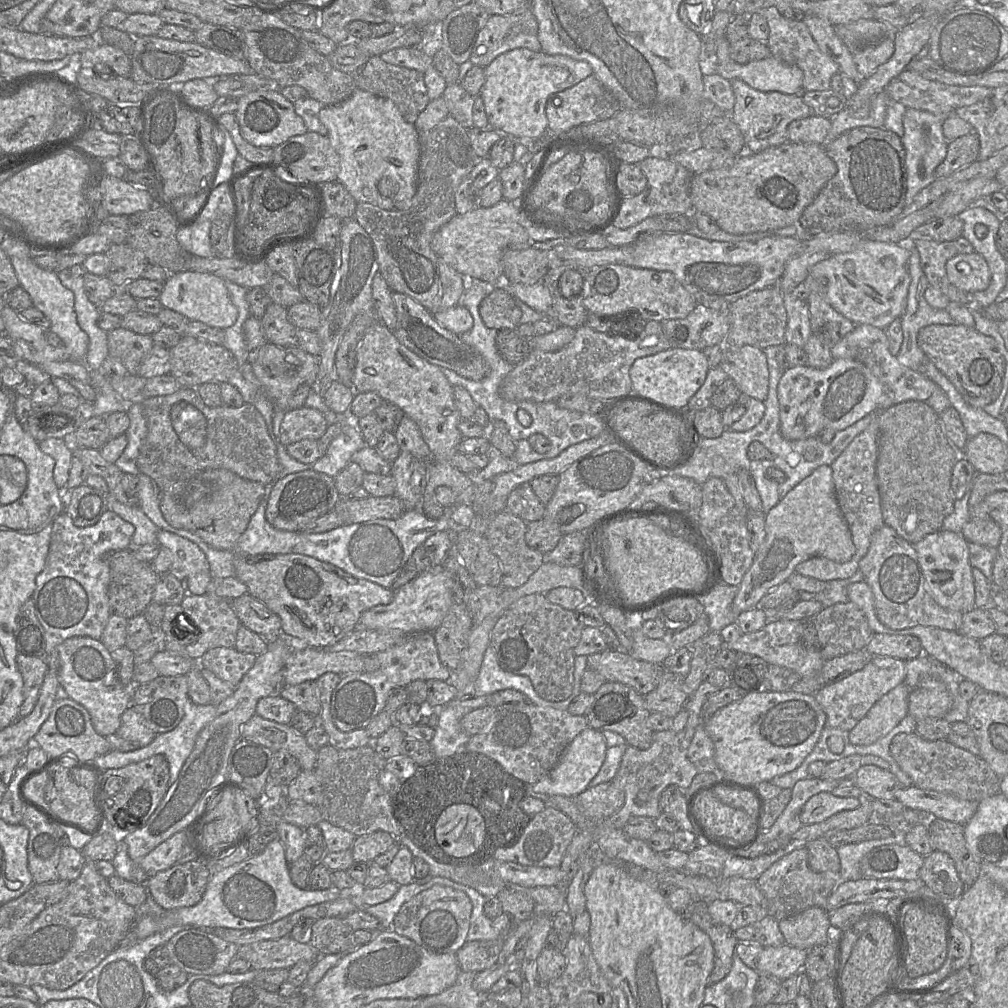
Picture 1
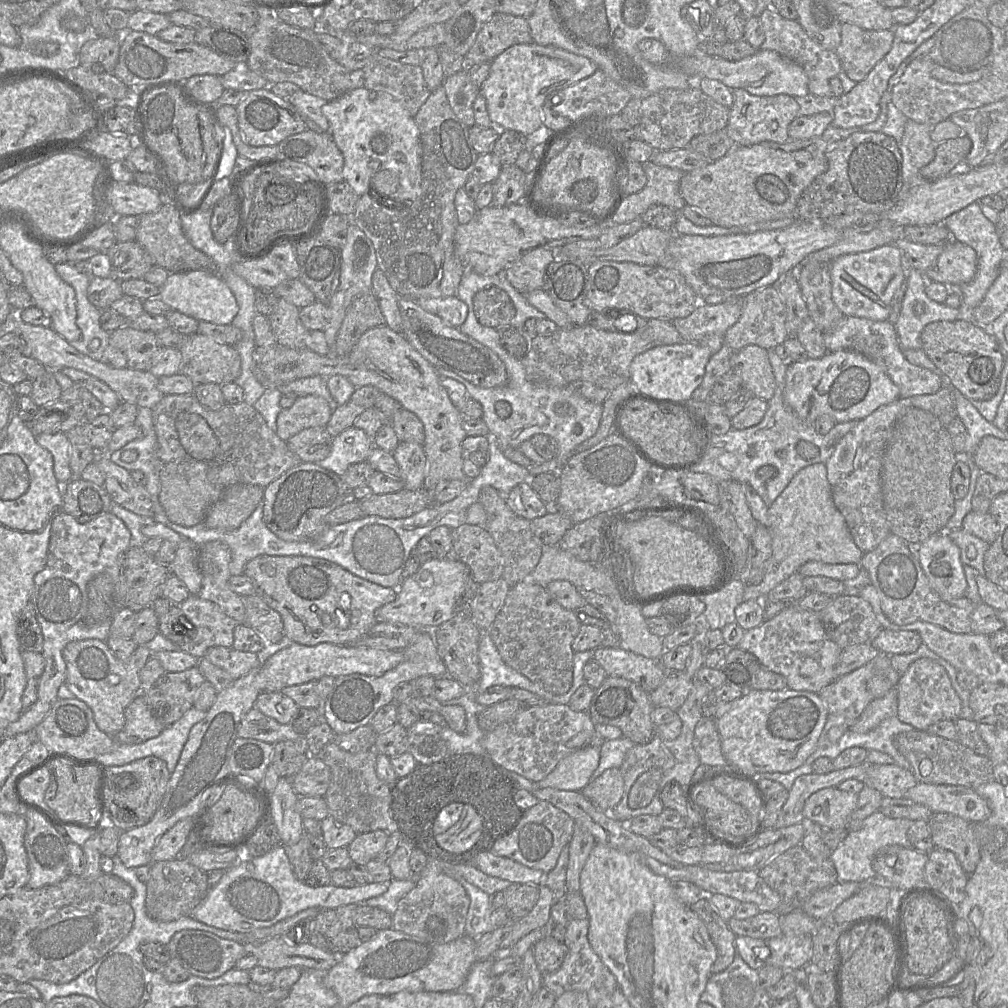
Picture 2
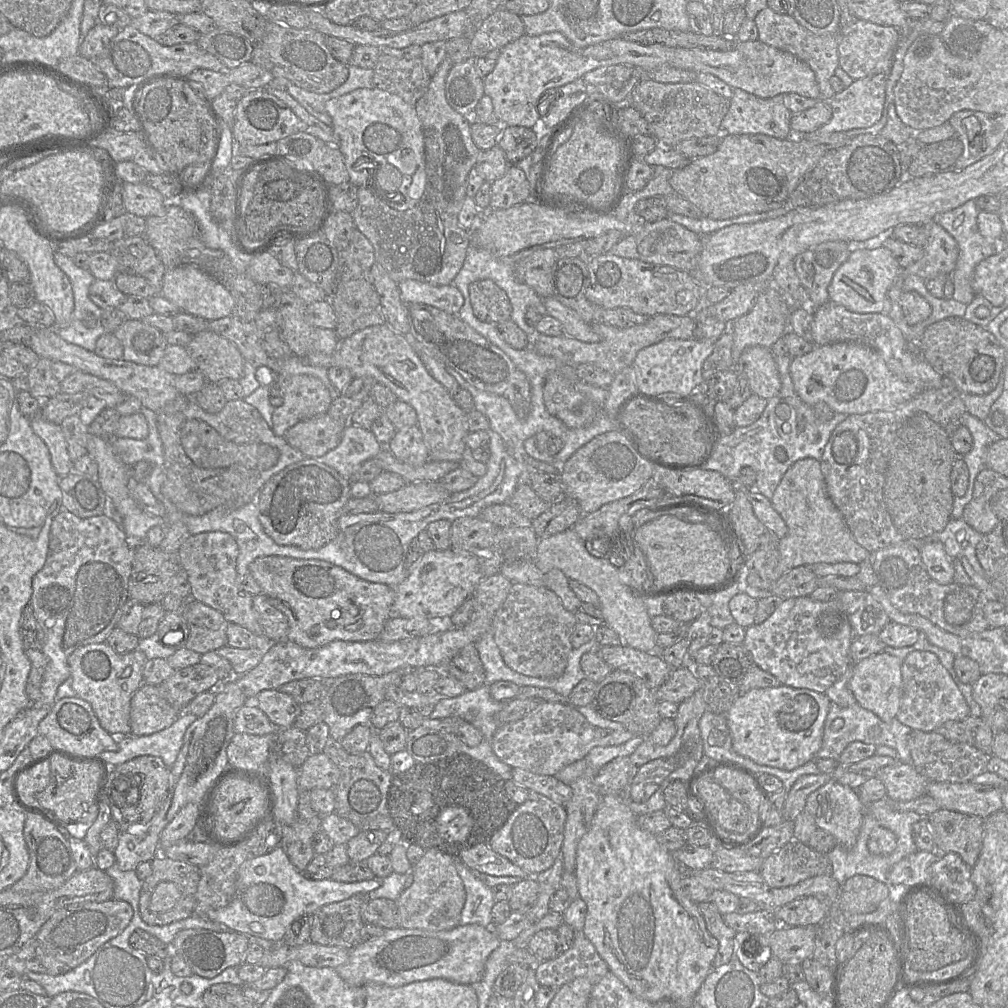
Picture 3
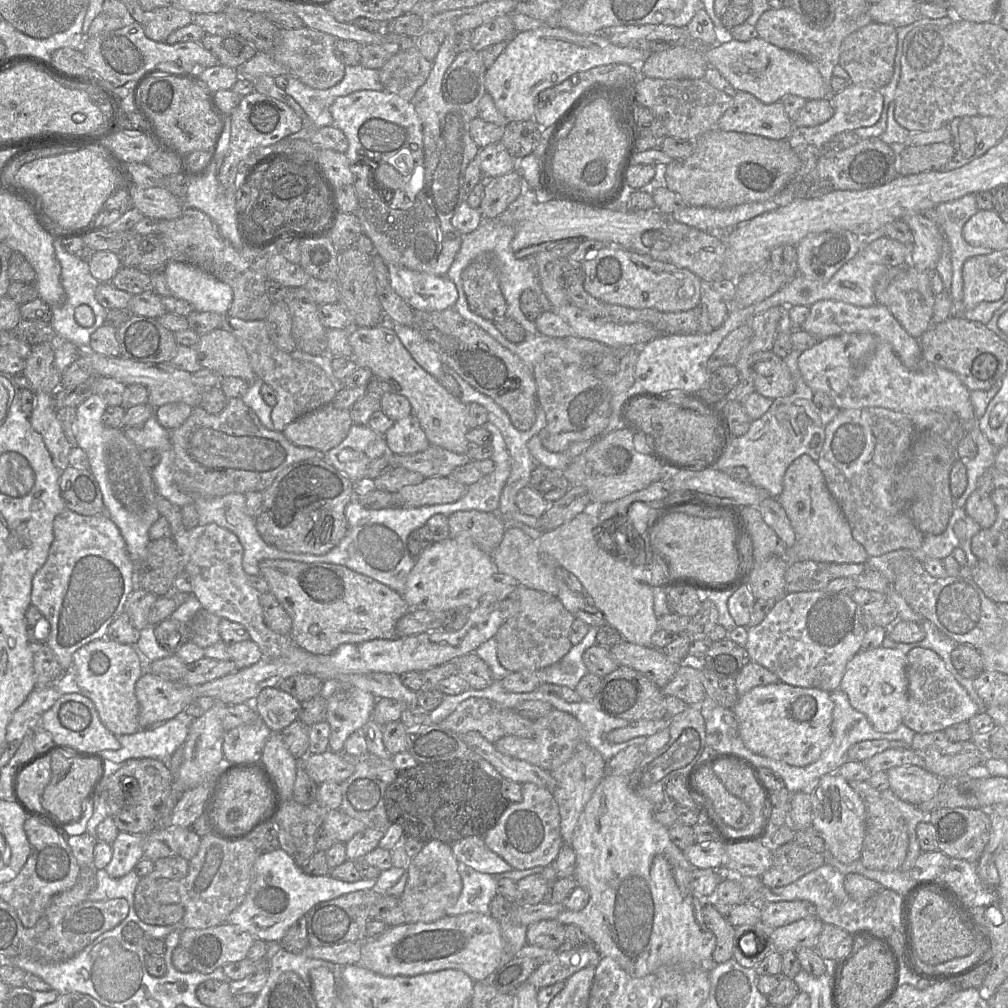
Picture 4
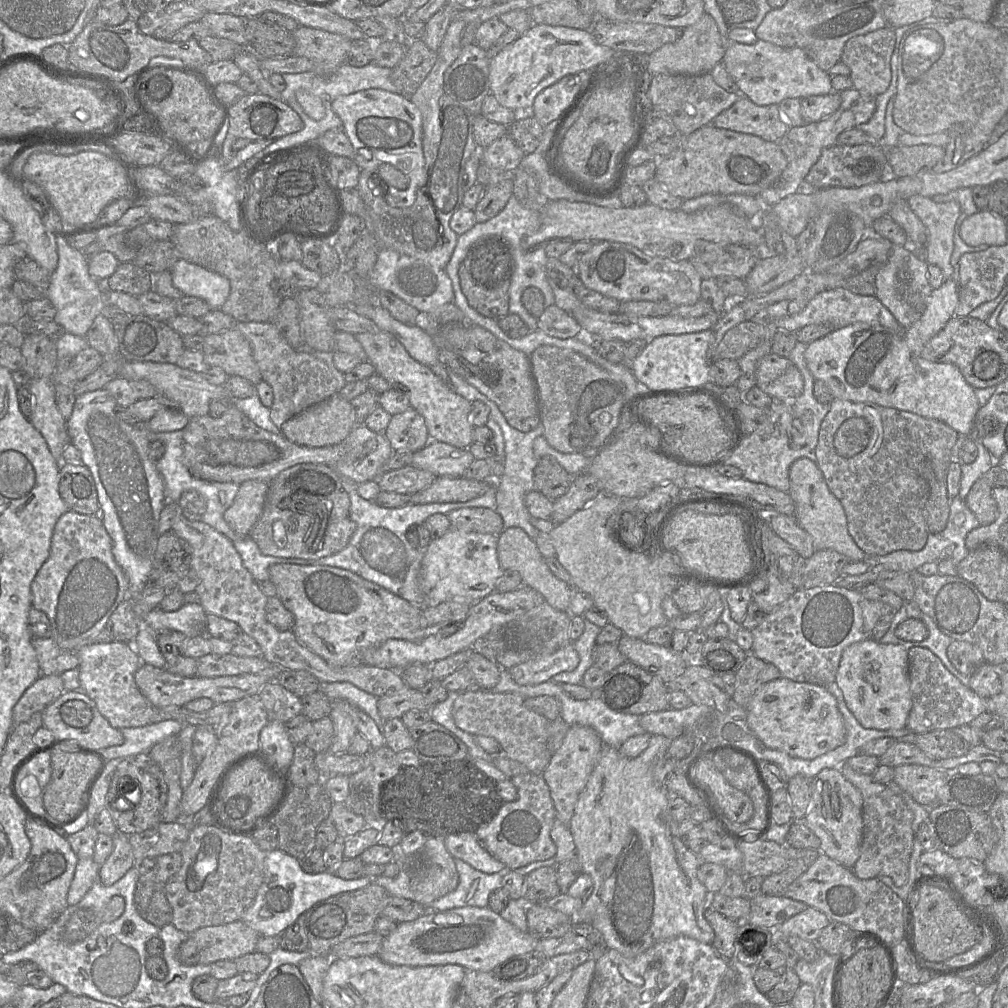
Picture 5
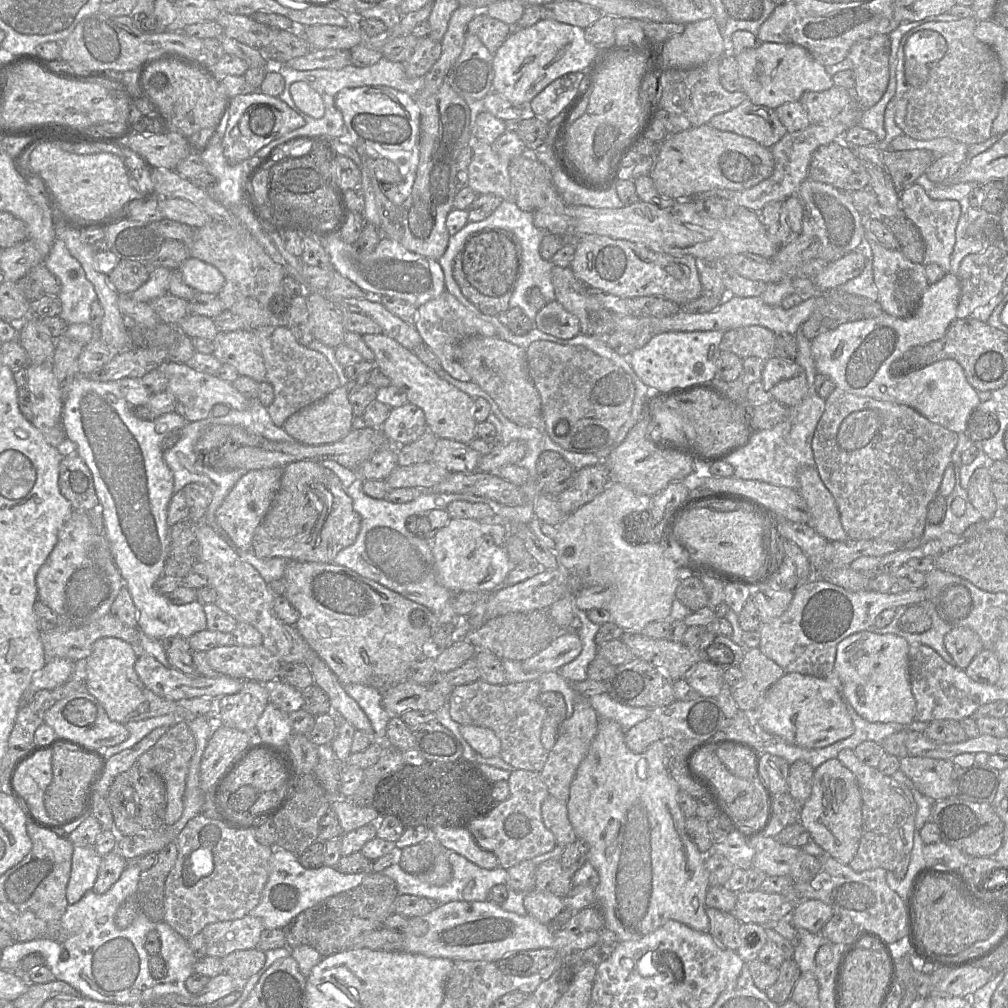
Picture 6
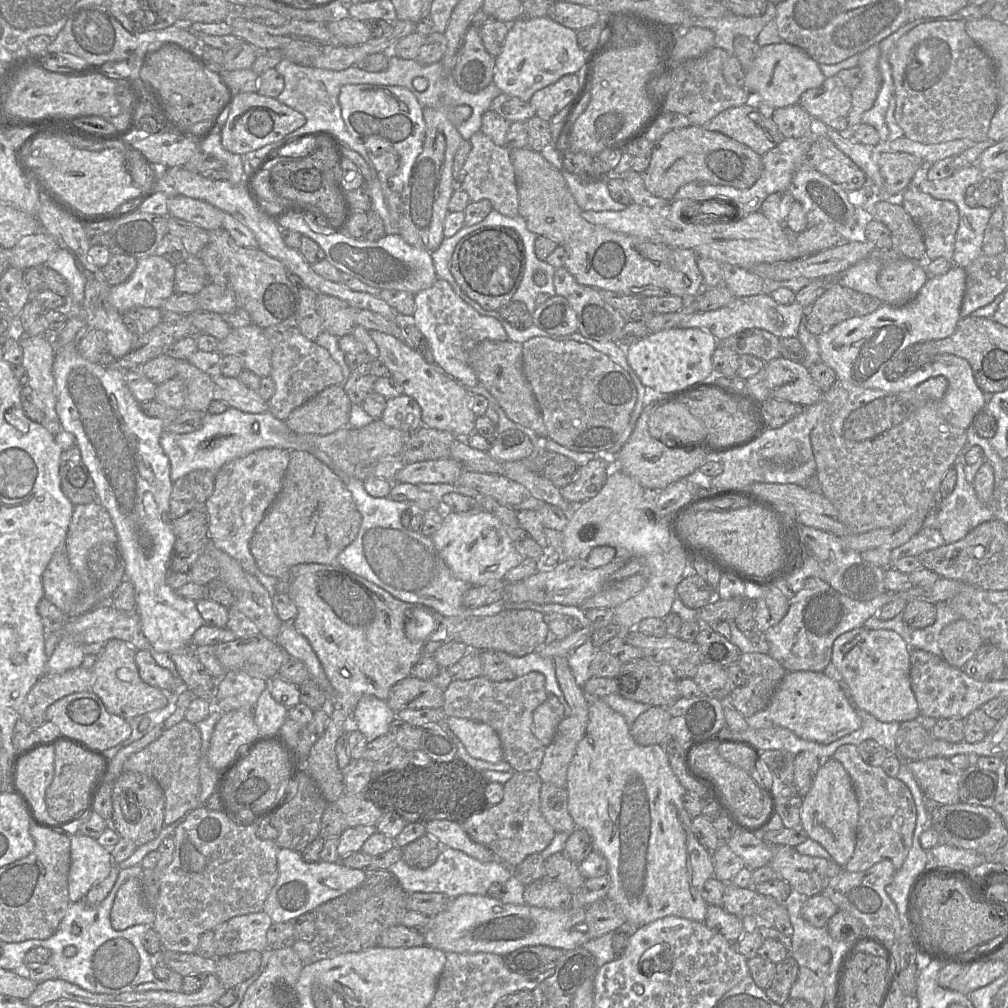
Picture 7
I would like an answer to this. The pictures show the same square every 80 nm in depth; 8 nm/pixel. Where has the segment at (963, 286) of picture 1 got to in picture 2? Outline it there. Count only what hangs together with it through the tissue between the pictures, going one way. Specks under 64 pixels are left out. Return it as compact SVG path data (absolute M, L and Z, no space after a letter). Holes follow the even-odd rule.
M949 240L935 265L924 276L949 288L958 287L973 280L977 272L977 254L974 249L959 241Z

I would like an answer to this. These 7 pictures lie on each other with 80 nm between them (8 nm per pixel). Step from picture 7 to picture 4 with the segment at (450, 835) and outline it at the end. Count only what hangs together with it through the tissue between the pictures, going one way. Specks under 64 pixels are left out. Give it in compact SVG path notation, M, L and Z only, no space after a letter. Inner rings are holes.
M470 835L451 845L452 852L458 862L486 874L500 874L514 868L503 858L491 851L485 841Z

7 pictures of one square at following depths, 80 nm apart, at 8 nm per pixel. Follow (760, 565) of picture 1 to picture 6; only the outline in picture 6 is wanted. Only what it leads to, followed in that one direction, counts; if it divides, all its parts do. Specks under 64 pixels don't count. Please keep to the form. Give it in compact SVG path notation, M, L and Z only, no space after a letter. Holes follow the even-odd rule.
M801 467L797 475L800 483L798 492L808 508L807 524L828 542L849 539L842 527L835 499L821 480L817 469Z

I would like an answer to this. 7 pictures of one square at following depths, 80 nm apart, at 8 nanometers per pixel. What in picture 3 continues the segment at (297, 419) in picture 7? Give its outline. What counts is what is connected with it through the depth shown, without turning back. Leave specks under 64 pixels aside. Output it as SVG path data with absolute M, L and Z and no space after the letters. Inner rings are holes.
M324 413L300 421L287 430L284 438L306 458L318 459L339 445L345 428L345 423Z

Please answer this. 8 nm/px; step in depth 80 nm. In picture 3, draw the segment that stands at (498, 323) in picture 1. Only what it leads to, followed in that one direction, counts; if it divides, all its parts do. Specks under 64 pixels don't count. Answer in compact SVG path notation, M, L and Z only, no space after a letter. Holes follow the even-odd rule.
M490 279L472 282L469 299L474 315L482 322L496 325L511 319L512 307L507 294Z

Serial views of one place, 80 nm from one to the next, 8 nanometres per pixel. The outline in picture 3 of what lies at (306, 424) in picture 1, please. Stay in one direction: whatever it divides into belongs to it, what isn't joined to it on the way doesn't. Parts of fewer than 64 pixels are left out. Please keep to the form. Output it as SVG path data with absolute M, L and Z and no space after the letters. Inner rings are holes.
M306 374L277 375L270 387L279 389L283 398L283 404L272 414L272 431L280 437L300 421L328 413L334 399L318 378Z

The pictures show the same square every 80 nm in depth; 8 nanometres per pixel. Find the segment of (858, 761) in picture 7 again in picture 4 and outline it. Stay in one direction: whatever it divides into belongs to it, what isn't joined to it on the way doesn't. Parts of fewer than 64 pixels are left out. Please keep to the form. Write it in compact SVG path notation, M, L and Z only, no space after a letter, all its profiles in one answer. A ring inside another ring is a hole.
M848 781L859 794L866 809L866 832L860 860L869 869L893 871L903 864L908 850L909 838L906 821L902 813L886 800L881 792L868 781Z

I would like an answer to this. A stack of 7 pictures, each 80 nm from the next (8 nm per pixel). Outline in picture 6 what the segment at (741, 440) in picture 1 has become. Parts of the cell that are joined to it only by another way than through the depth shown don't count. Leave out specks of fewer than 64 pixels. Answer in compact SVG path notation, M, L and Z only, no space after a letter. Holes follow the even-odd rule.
M801 328L797 330L795 337L798 347L795 362L805 370L807 395L799 404L790 407L790 414L786 420L772 429L754 431L748 444L730 455L726 462L733 466L734 477L759 480L798 491L800 487L798 470L805 466L815 467L812 438L824 412L825 400L818 395L814 386L817 370L811 353L811 340L803 335Z

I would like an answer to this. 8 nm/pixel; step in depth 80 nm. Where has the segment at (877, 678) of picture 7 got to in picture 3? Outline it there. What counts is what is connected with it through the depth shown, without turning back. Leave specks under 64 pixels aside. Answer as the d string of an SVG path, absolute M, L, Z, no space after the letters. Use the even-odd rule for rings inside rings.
M883 651L851 666L852 676L849 688L857 703L884 722L895 719L899 711L902 695L902 663L903 661L896 656Z

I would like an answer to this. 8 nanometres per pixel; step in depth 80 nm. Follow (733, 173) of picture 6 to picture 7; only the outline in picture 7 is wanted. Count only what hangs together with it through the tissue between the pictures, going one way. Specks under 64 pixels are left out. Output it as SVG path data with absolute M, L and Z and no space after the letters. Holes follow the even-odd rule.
M690 125L686 128L672 129L655 142L650 165L640 174L646 189L653 196L671 201L682 186L693 181L749 188L759 179L762 171L762 155L747 145L720 132Z

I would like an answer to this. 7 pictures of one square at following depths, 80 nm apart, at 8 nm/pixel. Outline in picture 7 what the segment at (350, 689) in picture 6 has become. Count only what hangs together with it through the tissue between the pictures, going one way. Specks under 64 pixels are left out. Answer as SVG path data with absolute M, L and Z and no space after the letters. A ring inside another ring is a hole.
M363 696L353 713L353 728L359 730L367 742L388 734L396 711L391 709L386 700L375 696Z

